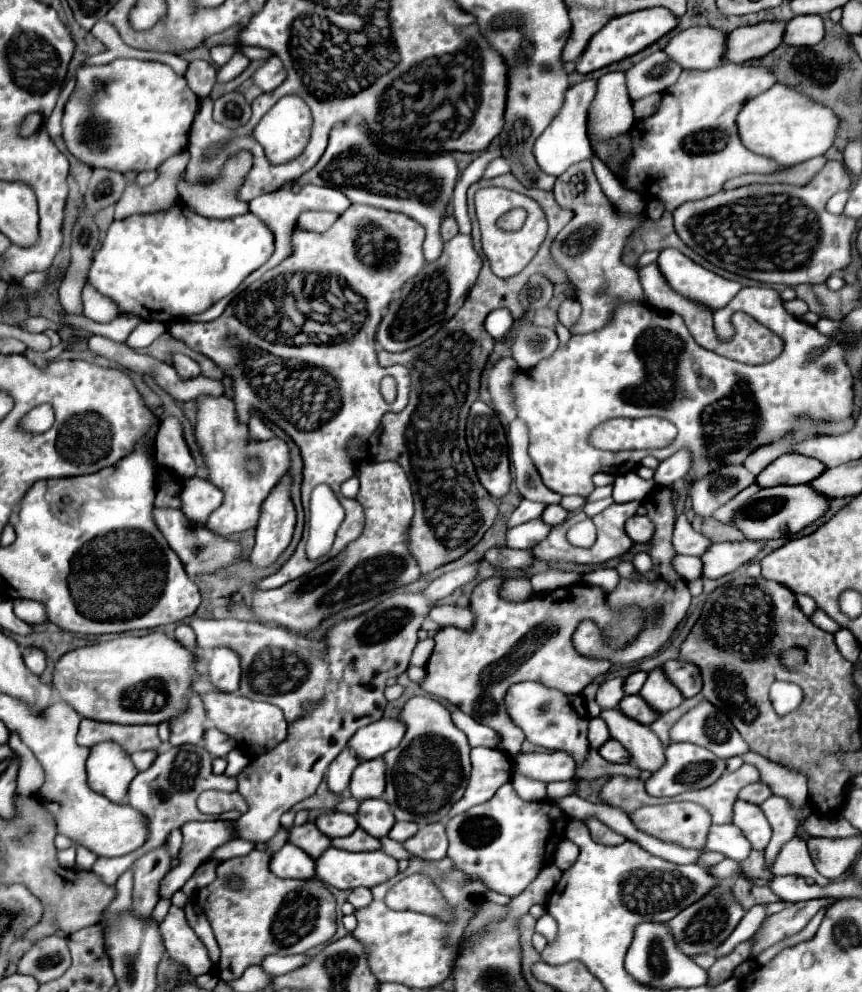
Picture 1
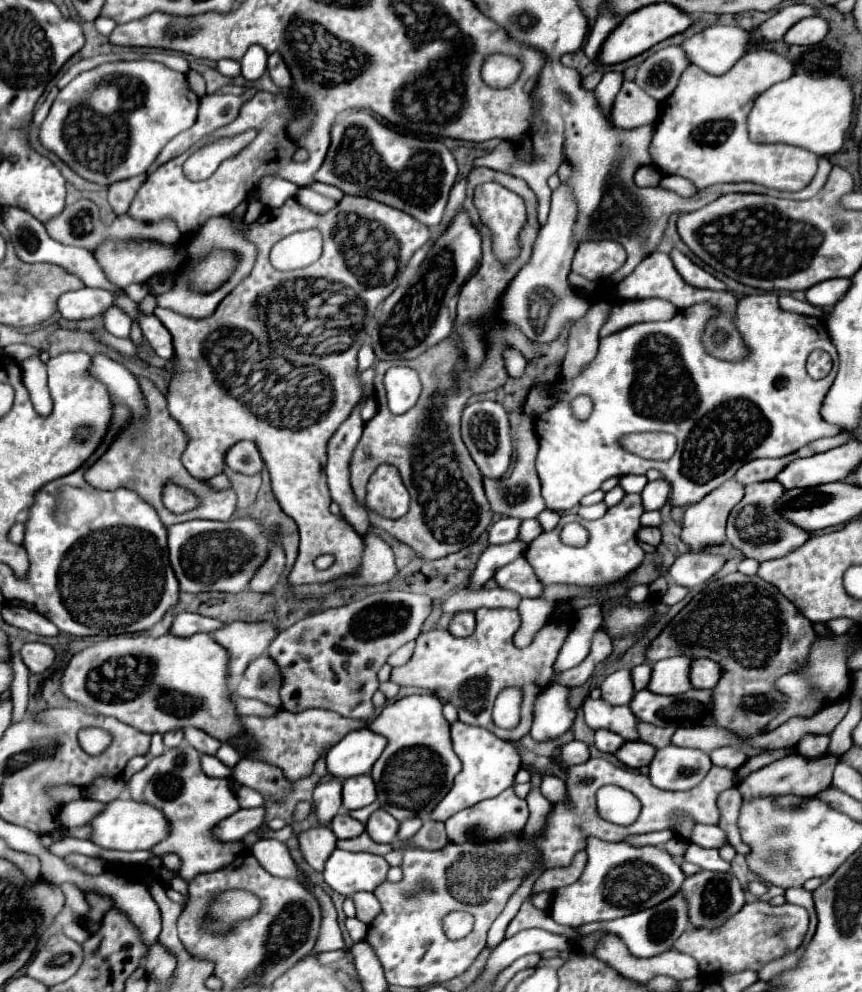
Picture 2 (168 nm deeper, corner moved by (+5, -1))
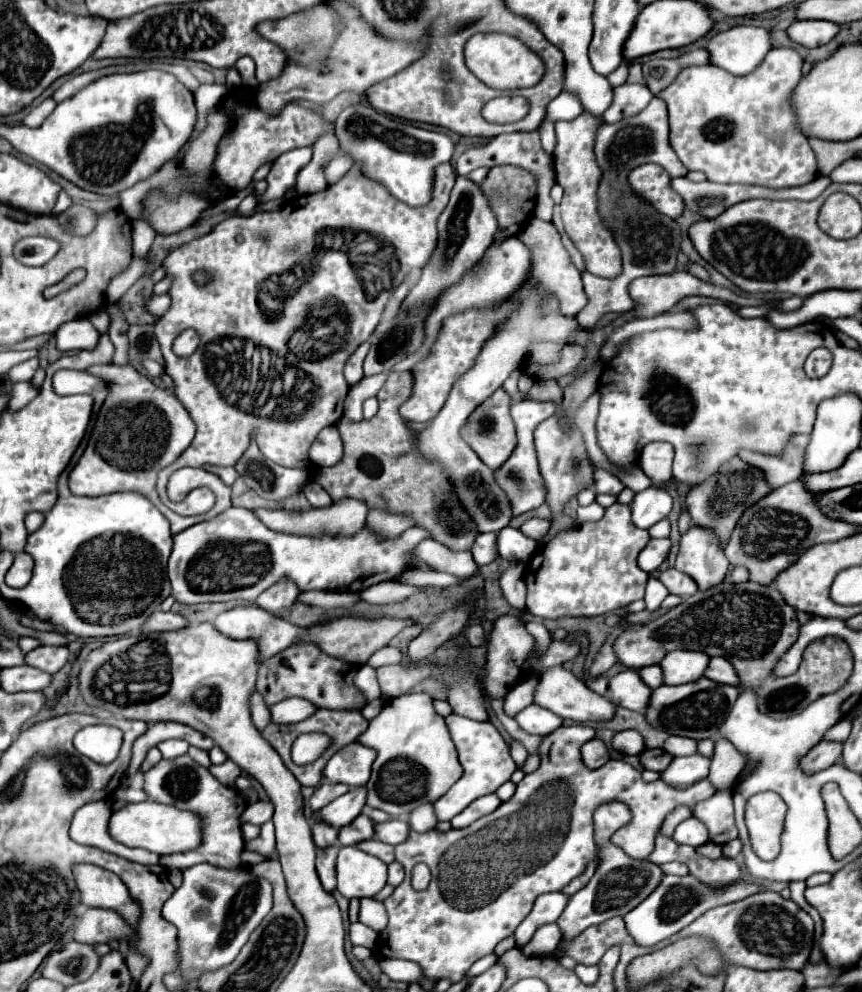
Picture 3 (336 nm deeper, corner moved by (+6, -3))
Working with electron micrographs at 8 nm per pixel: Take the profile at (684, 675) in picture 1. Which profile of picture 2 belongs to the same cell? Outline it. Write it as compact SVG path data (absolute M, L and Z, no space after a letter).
M694 659L690 665L690 683L694 689L712 689L720 679L720 665L710 659Z

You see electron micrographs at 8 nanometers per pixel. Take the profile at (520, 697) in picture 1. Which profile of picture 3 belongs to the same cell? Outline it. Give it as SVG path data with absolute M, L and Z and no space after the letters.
M529 705L521 713L517 713L515 721L519 723L521 729L525 729L531 735L549 735L557 727L561 727L561 717L553 715L551 711L539 707L539 705Z

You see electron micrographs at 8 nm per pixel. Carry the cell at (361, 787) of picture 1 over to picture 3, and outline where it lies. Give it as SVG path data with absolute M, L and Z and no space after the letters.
M359 787L359 789L353 789L345 795L341 795L339 799L335 799L333 803L325 805L323 809L319 811L313 811L309 821L315 823L315 821L325 821L327 825L331 825L333 829L341 829L345 825L349 825L365 807L365 787Z

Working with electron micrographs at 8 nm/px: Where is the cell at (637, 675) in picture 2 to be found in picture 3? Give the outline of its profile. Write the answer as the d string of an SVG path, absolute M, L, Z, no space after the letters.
M659 665L643 667L639 673L641 673L643 681L645 681L649 687L653 687L653 689L657 689L659 685L663 685L663 671L661 671L661 667L659 667Z

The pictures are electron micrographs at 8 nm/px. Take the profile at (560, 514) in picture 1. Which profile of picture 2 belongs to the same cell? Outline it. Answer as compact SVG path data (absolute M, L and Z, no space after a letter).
M526 519L526 521L520 525L520 539L522 539L524 543L532 543L540 533L542 533L542 525L538 525L536 519Z

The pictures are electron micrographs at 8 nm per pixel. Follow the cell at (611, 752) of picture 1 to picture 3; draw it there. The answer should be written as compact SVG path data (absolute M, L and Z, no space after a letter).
M645 749L643 753L641 753L641 765L645 767L645 769L651 769L651 771L657 771L657 773L661 773L661 771L665 771L665 767L671 763L671 755L669 753L665 753L663 749Z

